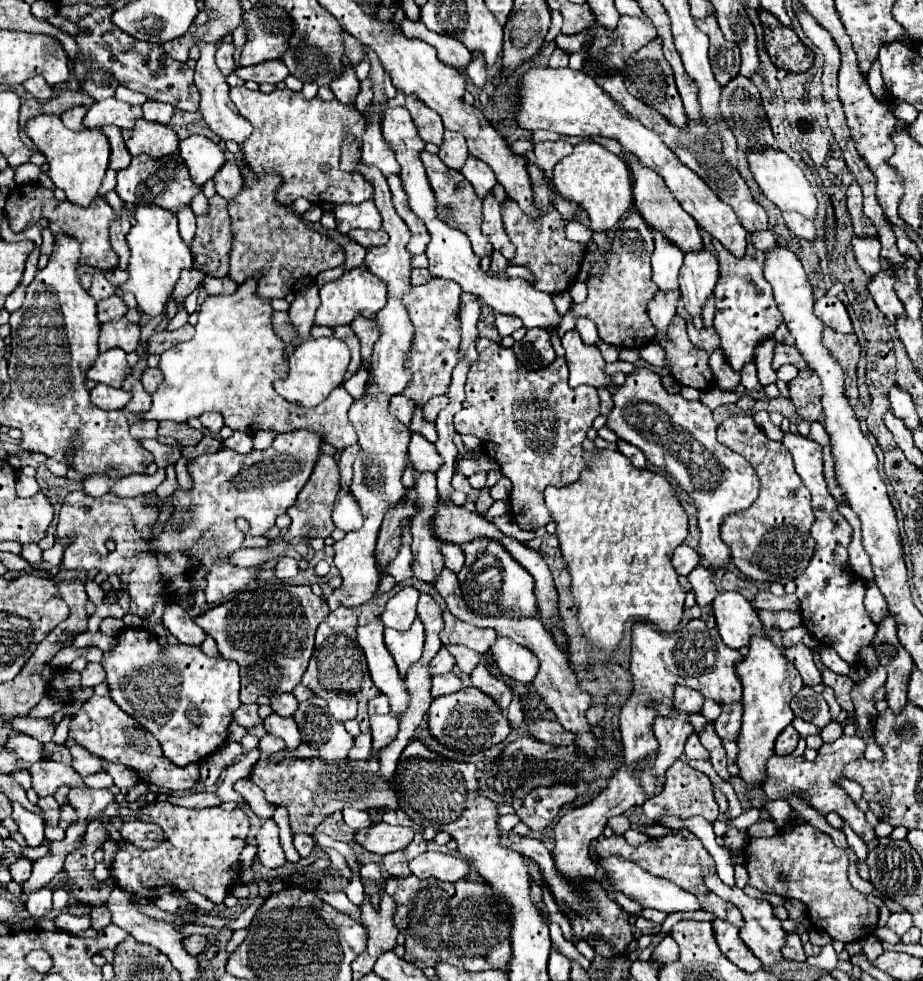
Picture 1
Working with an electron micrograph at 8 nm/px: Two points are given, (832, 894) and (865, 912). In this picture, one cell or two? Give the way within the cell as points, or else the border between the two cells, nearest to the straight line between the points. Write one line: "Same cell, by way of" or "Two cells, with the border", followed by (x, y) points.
Same cell, by way of (850, 902)

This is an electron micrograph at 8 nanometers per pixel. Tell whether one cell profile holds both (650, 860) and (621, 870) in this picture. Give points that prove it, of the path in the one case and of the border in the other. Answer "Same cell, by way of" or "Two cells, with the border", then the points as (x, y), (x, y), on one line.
Two cells, with the border (599, 859), (618, 855), (628, 862), (637, 864), (646, 872), (669, 880), (680, 886), (680, 888), (694, 894)

